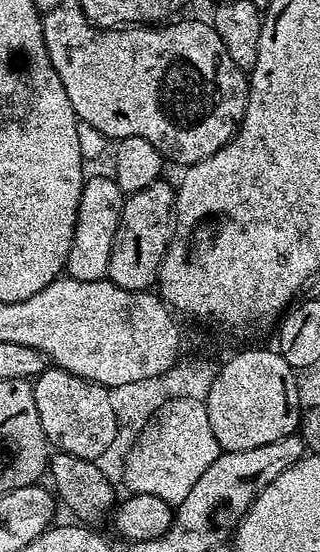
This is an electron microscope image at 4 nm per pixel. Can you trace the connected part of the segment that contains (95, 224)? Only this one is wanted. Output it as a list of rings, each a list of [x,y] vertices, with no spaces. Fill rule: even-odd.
[[[88,175],[83,182],[81,202],[77,206],[77,226],[73,230],[73,242],[69,246],[66,275],[77,282],[102,280],[109,270],[109,254],[113,254],[113,238],[117,238],[117,226],[121,218],[125,194],[110,176]]]

